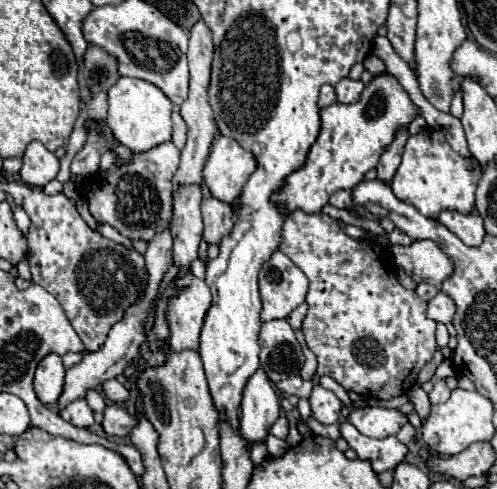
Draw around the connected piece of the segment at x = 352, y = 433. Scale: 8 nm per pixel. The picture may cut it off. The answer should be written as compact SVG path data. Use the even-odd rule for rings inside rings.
M340 422L340 432L342 432L342 438L348 442L348 446L356 450L358 458L368 460L372 464L374 472L392 470L398 462L406 458L408 448L396 436L388 436L382 440L368 438L360 434L352 424L346 424L346 422Z

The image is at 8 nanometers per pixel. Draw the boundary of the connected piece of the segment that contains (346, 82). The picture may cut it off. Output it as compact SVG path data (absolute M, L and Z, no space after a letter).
M342 78L342 80L336 84L338 102L340 102L340 104L352 104L352 102L358 102L362 90L364 90L364 84L362 84L360 80Z

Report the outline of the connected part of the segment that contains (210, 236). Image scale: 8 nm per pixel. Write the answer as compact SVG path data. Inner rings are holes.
M212 196L202 200L202 218L204 218L204 240L208 244L220 244L234 228L234 210L230 204L224 204Z

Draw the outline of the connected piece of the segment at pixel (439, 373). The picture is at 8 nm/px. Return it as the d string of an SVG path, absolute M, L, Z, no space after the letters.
M444 359L444 361L437 367L434 377L438 380L442 380L452 376L456 376L453 363L449 359Z

